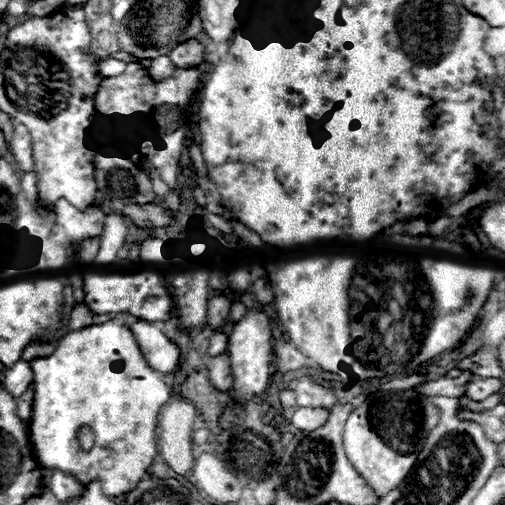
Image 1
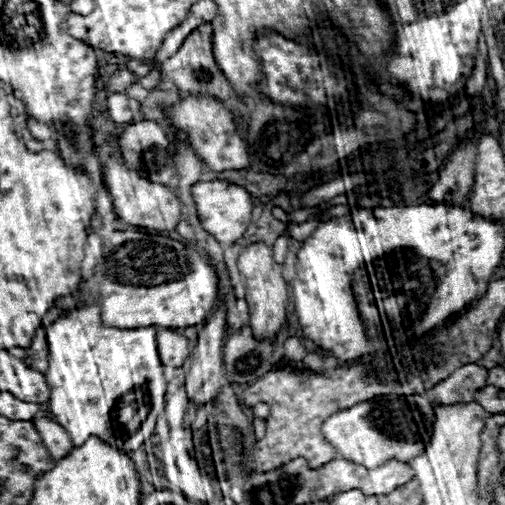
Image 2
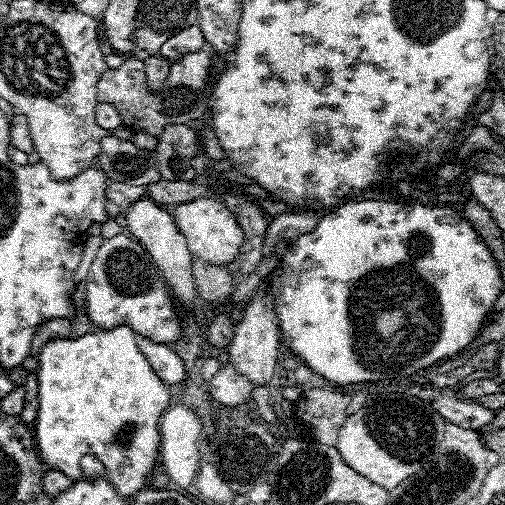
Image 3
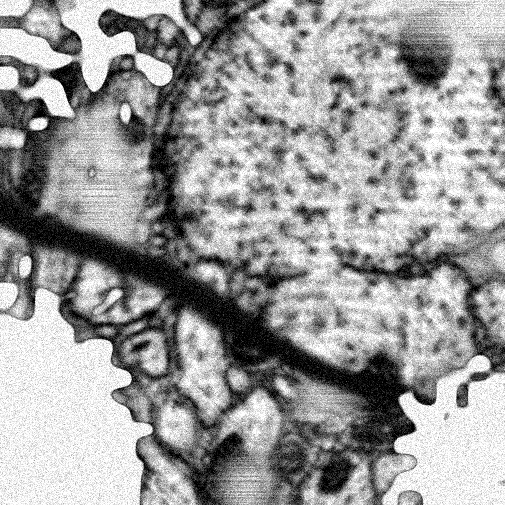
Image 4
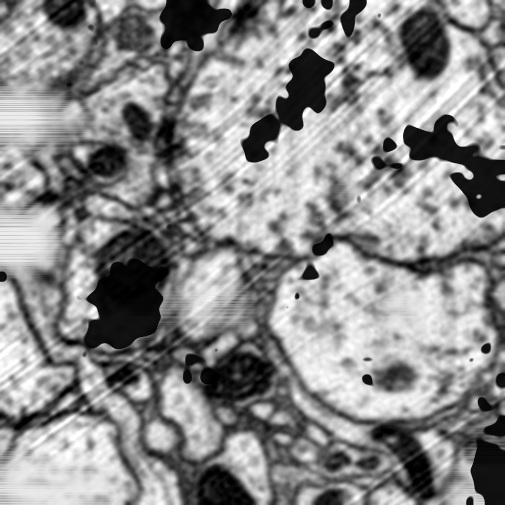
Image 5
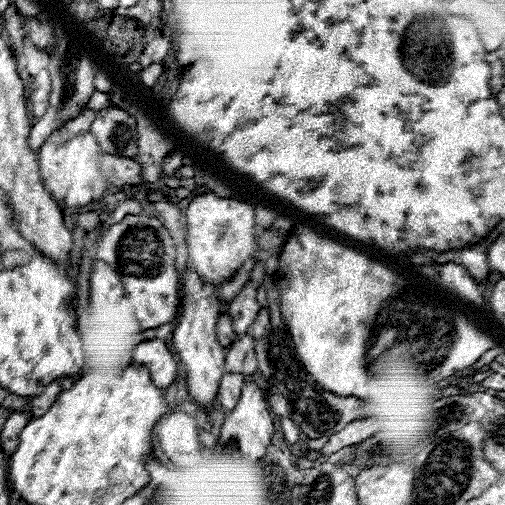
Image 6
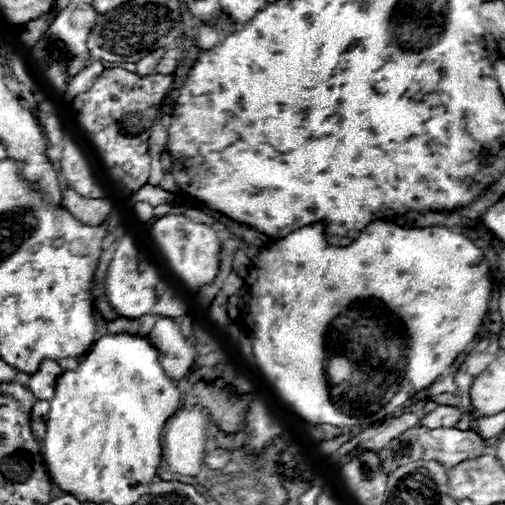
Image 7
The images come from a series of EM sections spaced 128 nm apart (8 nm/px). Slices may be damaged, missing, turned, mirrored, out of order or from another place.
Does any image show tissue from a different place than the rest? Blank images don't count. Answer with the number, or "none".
none

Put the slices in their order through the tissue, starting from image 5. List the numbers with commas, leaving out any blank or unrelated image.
5, 4, 6, 7, 1, 3, 2

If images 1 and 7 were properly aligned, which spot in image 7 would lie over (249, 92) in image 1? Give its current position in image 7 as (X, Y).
(235, 93)

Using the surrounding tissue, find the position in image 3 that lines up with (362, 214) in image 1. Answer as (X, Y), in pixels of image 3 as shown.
(361, 184)

